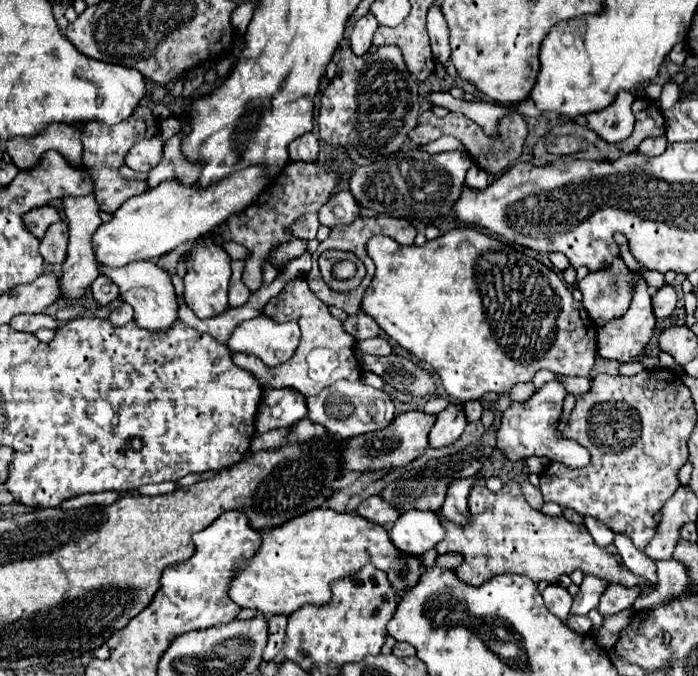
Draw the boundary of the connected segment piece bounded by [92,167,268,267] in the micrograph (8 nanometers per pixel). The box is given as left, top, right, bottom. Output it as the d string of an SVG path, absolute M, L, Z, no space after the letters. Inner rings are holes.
M248 167L210 185L208 189L200 189L196 185L186 187L180 181L164 181L158 187L128 199L114 211L112 221L102 223L96 229L92 235L96 261L102 267L124 267L134 261L148 261L170 253L178 245L210 233L240 209L246 209L260 195L266 183L266 173L260 167Z

